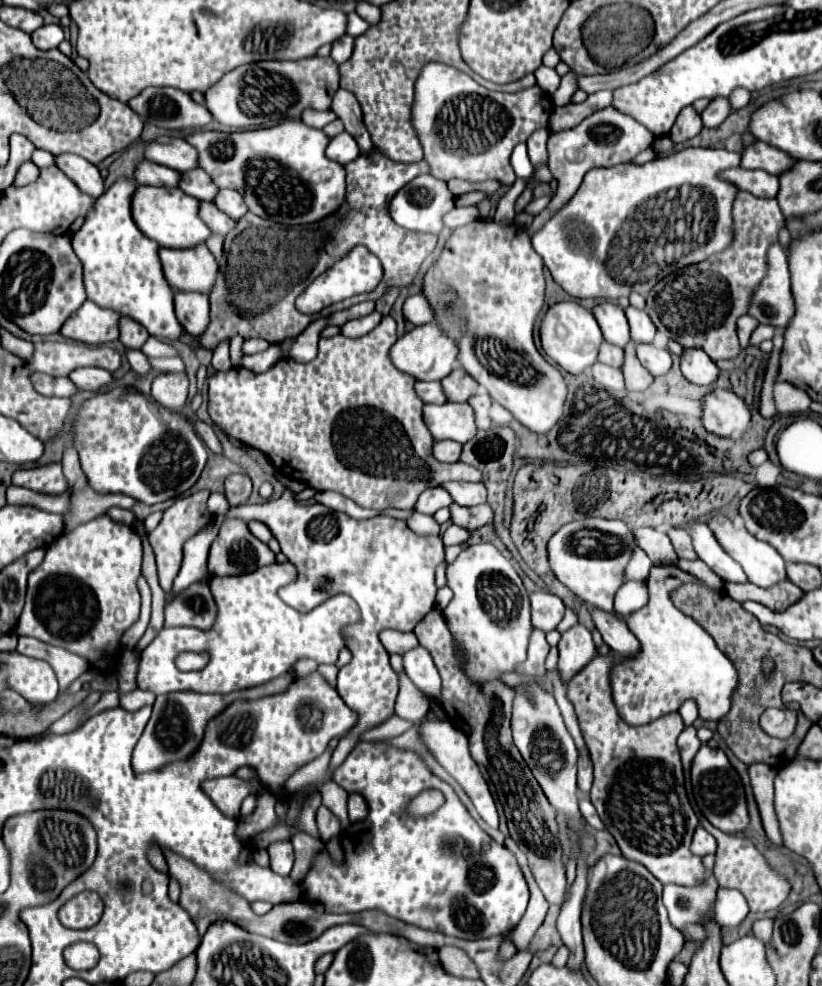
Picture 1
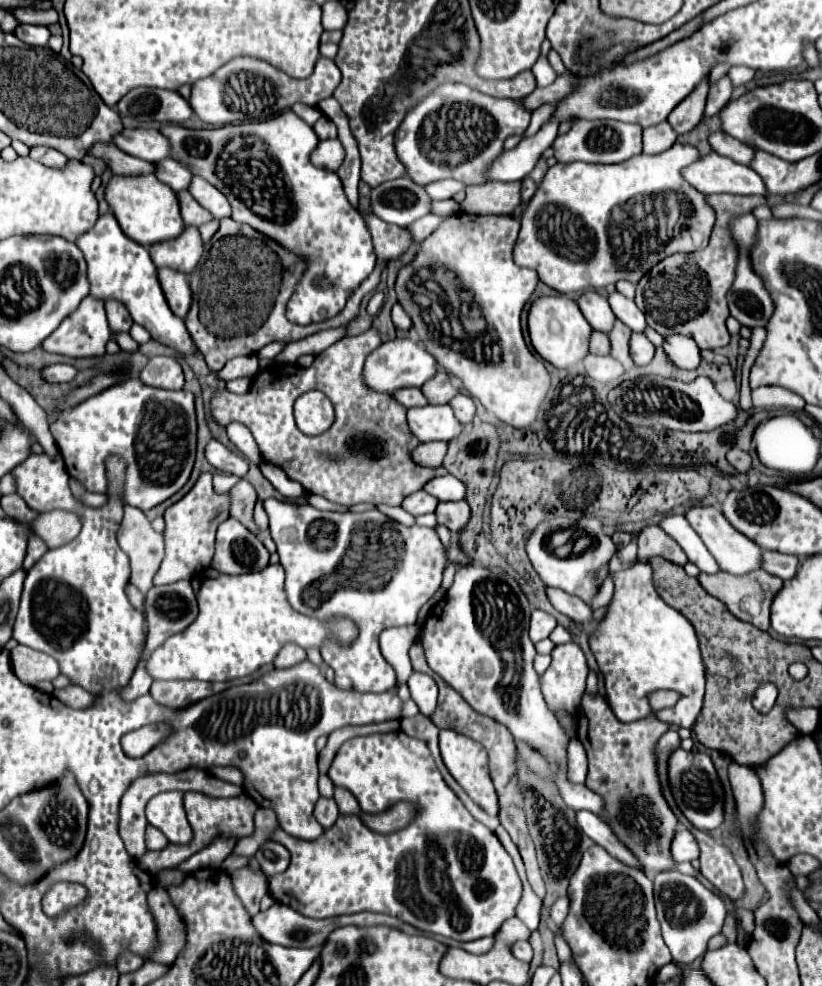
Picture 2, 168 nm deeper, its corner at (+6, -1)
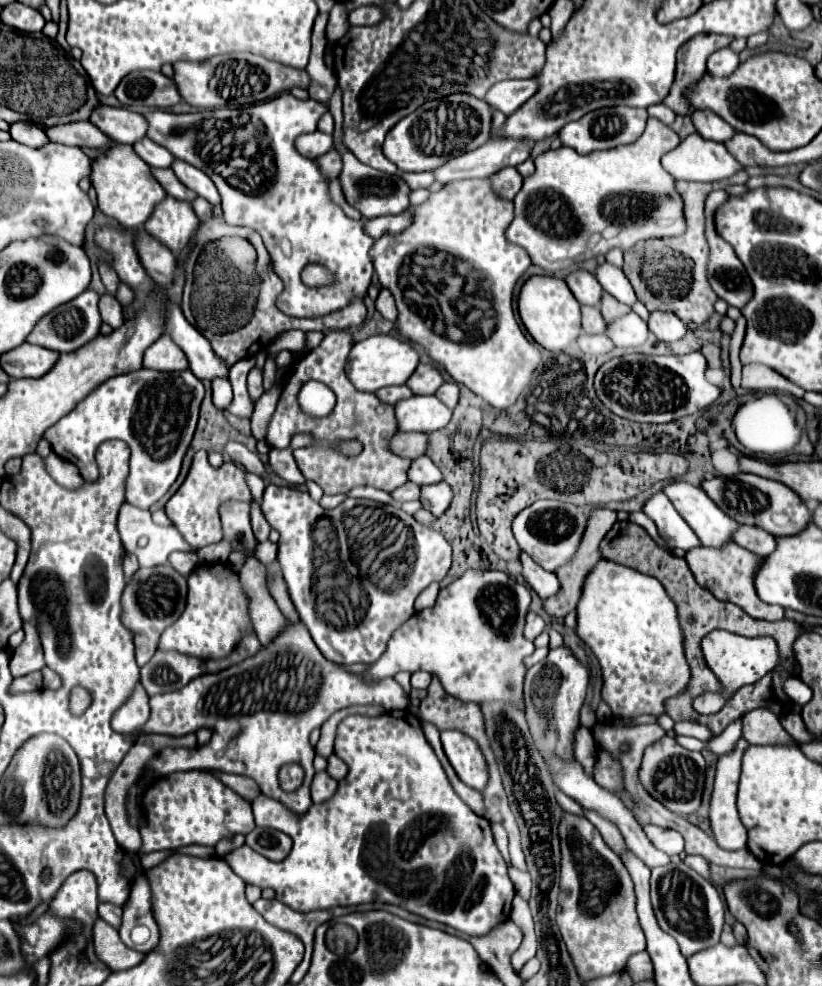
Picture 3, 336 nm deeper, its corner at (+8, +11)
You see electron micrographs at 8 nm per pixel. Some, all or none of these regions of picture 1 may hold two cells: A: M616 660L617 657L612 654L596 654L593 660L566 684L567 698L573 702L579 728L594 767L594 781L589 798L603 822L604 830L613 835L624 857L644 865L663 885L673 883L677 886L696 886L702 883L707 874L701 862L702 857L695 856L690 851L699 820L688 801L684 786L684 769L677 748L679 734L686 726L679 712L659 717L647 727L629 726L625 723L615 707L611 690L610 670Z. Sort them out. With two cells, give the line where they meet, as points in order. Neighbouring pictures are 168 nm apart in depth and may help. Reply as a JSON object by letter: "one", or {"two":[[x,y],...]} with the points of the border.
{"A":"one"}

